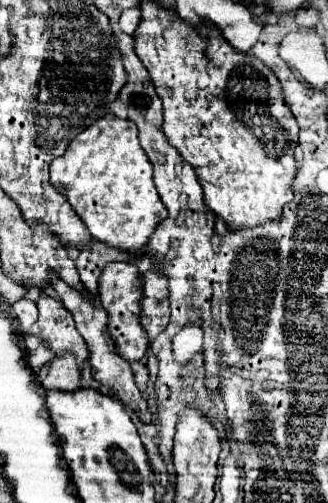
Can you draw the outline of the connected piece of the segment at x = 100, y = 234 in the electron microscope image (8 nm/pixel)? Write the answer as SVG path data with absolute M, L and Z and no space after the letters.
M106 114L66 148L64 156L50 162L50 182L62 190L88 232L110 248L140 252L156 226L168 216L152 180L152 166L146 158L134 122Z

